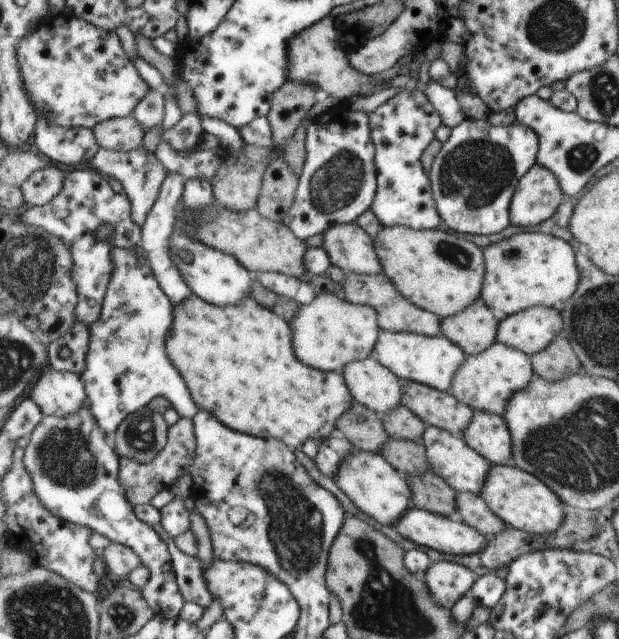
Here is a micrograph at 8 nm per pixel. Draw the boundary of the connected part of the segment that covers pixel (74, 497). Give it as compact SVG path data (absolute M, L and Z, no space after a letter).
M84 406L76 414L64 418L46 415L27 439L24 450L26 468L32 474L40 502L62 520L88 526L110 542L136 550L143 566L151 572L150 581L142 589L147 604L155 615L176 618L184 602L176 586L177 576L169 545L152 526L136 516L135 507L128 501L127 490L119 481L121 458L114 448L113 438L102 430L91 406Z

